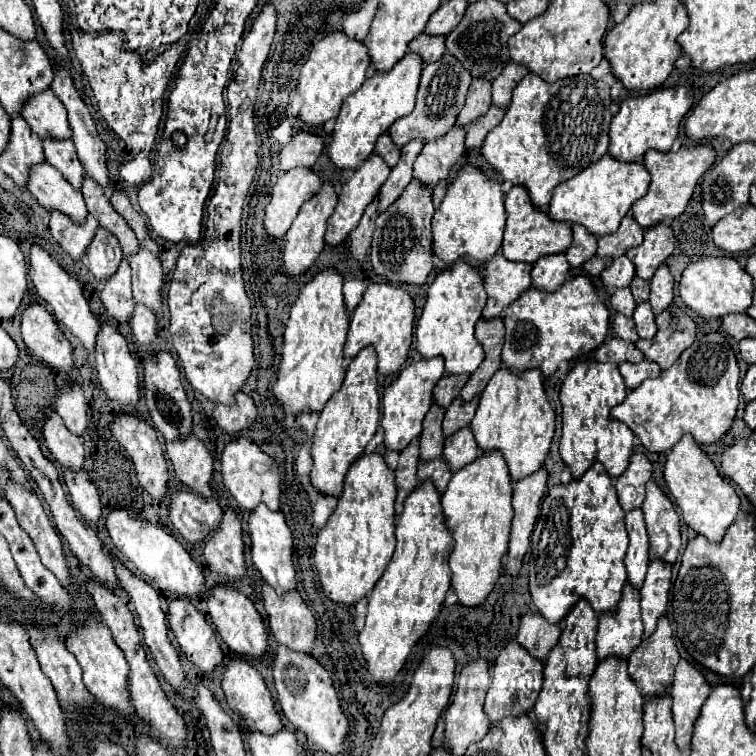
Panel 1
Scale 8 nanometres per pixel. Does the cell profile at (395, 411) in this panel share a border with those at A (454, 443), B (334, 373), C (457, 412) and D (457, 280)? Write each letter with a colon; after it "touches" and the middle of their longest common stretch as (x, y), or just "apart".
A: apart
B: apart
C: apart
D: touches (437, 356)

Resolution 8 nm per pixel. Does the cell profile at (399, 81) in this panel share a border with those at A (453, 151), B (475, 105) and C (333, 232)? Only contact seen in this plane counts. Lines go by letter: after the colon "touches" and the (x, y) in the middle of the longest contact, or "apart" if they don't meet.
A: apart
B: apart
C: touches (363, 161)

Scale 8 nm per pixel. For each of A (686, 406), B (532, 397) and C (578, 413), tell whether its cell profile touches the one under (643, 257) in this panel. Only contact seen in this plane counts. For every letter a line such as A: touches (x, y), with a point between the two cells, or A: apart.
A: apart
B: apart
C: apart

